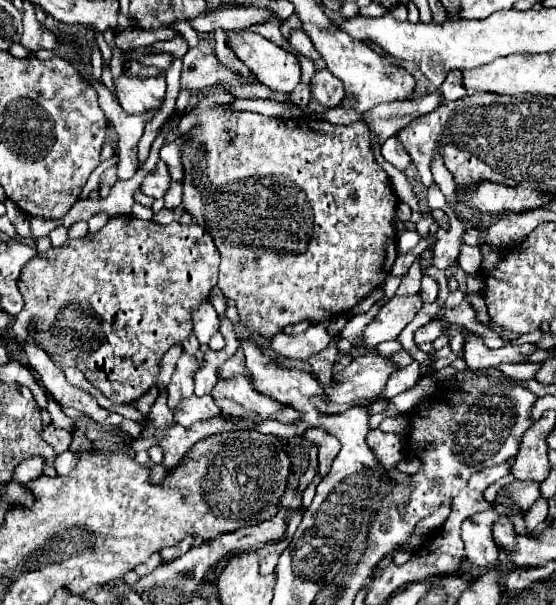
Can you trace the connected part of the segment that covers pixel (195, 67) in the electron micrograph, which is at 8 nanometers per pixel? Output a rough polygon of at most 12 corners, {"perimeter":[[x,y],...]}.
{"perimeter":[[206,39],[184,57],[180,89],[246,85]]}

